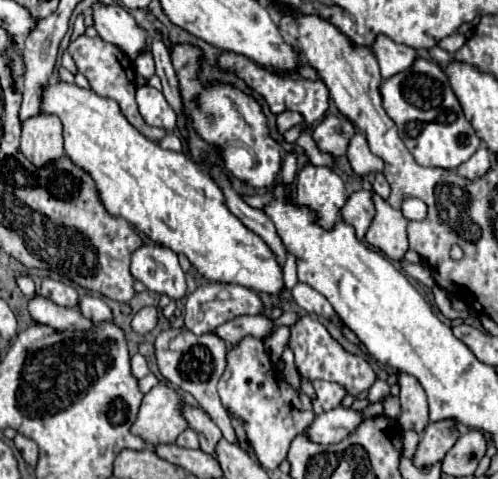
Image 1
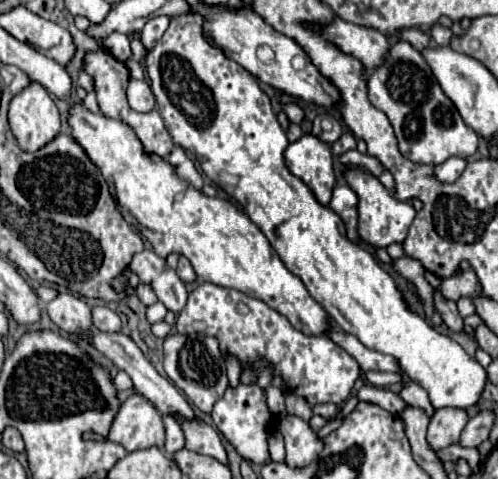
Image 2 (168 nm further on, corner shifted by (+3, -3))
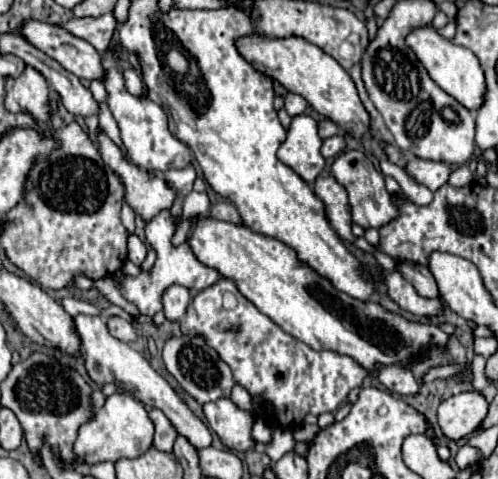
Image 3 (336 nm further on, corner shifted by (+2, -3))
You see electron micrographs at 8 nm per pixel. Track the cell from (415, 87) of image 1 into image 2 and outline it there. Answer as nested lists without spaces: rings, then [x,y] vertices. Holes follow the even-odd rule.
[[[397,40],[389,46],[385,64],[375,68],[367,78],[367,90],[369,102],[387,114],[405,158],[417,164],[441,164],[451,156],[467,158],[475,154],[479,146],[477,132],[463,122],[453,102],[443,94],[421,52],[407,40]]]

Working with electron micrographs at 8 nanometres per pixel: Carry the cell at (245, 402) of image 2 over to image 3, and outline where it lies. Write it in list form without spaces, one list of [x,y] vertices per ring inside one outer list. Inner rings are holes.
[[[220,398],[216,402],[204,404],[204,414],[210,428],[220,436],[220,440],[236,452],[248,452],[254,448],[252,426],[254,414],[238,408],[230,398]]]

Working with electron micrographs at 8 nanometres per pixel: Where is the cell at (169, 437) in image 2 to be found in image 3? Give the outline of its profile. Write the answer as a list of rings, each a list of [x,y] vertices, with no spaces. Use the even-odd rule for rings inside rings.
[[[150,410],[150,418],[156,426],[156,434],[154,434],[154,448],[162,450],[162,452],[172,452],[172,446],[176,442],[178,432],[174,430],[174,426],[170,424],[170,420],[162,414],[162,410]]]

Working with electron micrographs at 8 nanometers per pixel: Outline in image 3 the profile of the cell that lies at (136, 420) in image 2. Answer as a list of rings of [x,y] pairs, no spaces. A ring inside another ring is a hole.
[[[116,392],[106,398],[106,404],[94,412],[94,418],[86,422],[86,426],[80,426],[78,438],[74,444],[74,452],[86,462],[116,462],[120,458],[138,458],[142,456],[154,440],[154,422],[148,416],[148,410],[144,404],[126,392]]]

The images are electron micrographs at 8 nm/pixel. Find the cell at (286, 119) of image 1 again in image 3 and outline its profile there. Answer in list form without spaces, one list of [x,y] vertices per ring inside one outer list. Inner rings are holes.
[[[288,94],[286,96],[286,112],[294,118],[294,116],[300,116],[304,110],[306,110],[306,100],[298,94]]]

